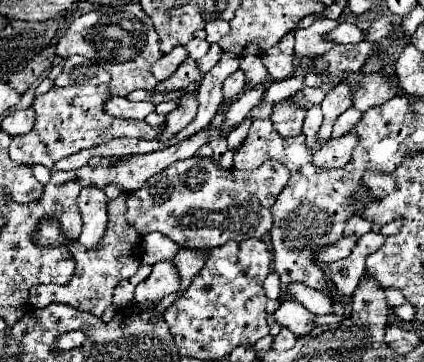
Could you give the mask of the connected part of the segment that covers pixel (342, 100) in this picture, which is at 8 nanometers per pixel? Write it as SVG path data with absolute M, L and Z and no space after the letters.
M336 85L330 95L326 95L326 99L322 101L322 113L324 113L324 123L320 127L320 131L316 133L316 139L330 139L332 133L332 125L336 121L336 117L340 113L344 113L346 109L350 109L354 105L352 101L352 85Z

